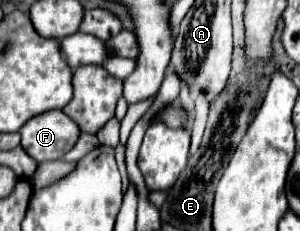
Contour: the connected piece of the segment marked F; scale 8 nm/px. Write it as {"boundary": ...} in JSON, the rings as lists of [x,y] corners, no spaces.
{"boundary":[[[49,110],[47,114],[39,114],[31,118],[21,134],[21,146],[23,150],[35,160],[35,162],[47,162],[47,160],[59,160],[67,150],[71,150],[81,130],[63,114],[63,110]]]}

